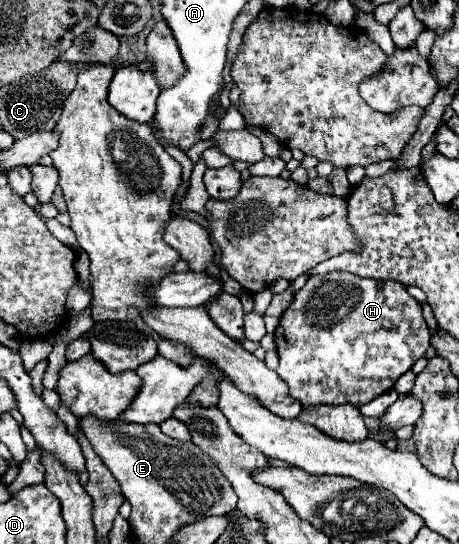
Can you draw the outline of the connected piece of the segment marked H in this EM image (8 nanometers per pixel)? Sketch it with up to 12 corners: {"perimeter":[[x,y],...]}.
{"perimeter":[[309,276],[275,330],[305,408],[367,404],[429,348],[393,280]]}

